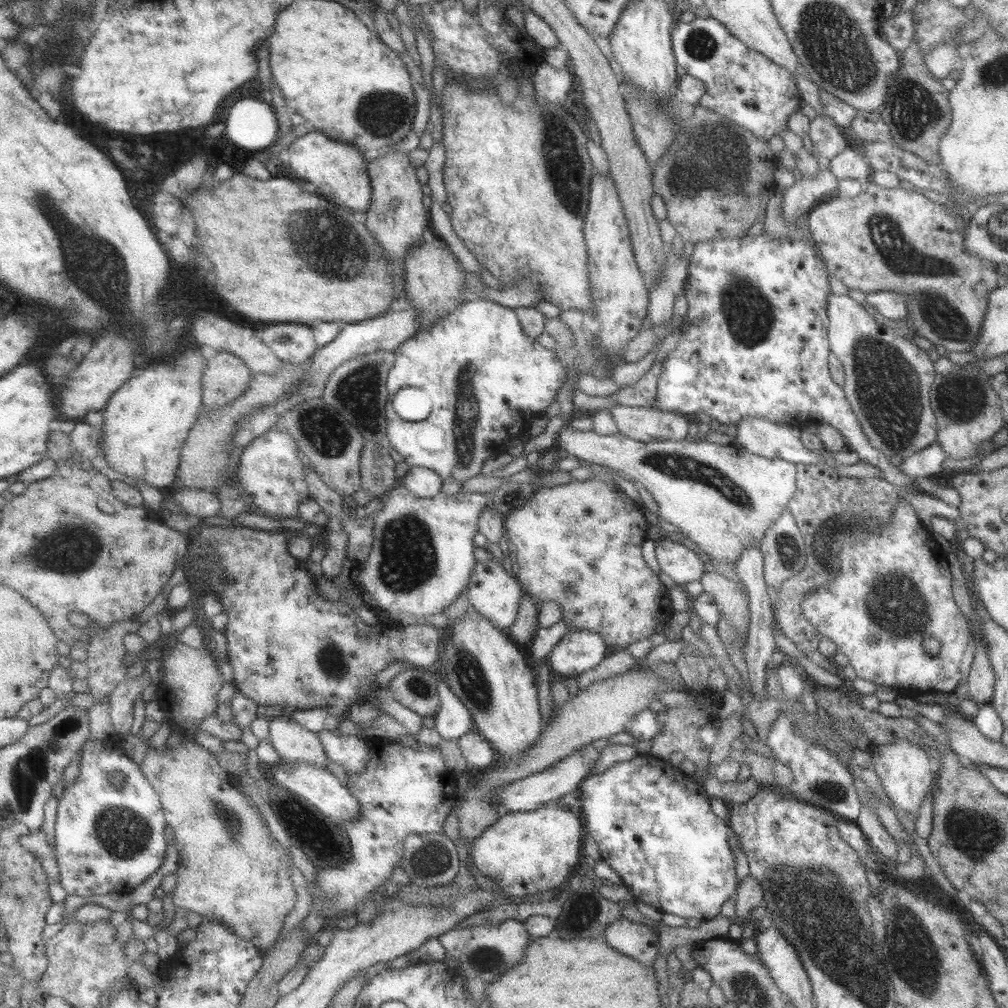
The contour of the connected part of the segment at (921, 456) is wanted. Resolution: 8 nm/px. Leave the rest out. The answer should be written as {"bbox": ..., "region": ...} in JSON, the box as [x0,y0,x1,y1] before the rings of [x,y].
{"bbox":[899,442,948,480],"region":[[[934,442],[924,450],[912,454],[910,458],[904,458],[899,470],[912,480],[923,477],[934,478],[942,474],[943,462],[946,460],[948,460],[946,453]]]}

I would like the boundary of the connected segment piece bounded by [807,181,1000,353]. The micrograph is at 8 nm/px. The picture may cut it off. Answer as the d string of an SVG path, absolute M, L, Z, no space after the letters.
M870 181L866 182L865 185L866 187L860 192L860 195L854 198L835 197L830 202L820 202L809 212L807 223L811 232L811 238L814 239L817 248L820 249L820 254L826 260L828 272L839 278L850 291L860 291L861 293L864 292L864 294L890 291L903 294L903 297L907 298L909 304L908 318L915 324L919 338L928 338L928 340L932 340L930 342L932 346L944 346L948 352L970 352L981 333L981 326L983 325L984 315L987 313L990 293L1000 286L1000 277L996 272L997 265L993 262L982 260L979 256L965 252L963 243L966 230L965 223L960 215L948 212L945 205L928 200L922 193L920 194L914 191L912 187L906 185L896 188L884 188Z

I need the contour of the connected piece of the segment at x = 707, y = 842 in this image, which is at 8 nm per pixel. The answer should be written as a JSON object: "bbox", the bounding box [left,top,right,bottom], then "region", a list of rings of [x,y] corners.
{"bbox":[579,748,737,921],"region":[[[646,748],[640,754],[629,761],[614,764],[601,774],[590,774],[579,785],[580,812],[586,817],[586,828],[598,843],[601,860],[607,862],[610,868],[623,881],[623,888],[633,894],[635,901],[652,906],[660,913],[673,914],[684,919],[696,918],[698,921],[710,921],[721,914],[721,907],[736,893],[737,875],[735,870],[734,856],[730,849],[728,837],[731,826],[726,820],[718,818],[711,809],[714,801],[706,794],[703,785],[698,784],[692,775],[686,774],[680,767],[672,765],[668,759],[656,757],[648,752]]]}

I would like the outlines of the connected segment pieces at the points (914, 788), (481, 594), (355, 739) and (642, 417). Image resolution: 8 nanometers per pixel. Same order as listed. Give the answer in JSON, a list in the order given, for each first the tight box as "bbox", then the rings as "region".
[{"bbox":[871,740,934,816],"region":[[[897,740],[871,749],[871,768],[877,772],[886,796],[898,810],[908,816],[918,816],[934,781],[934,764],[926,751],[915,742]]]},{"bbox":[468,559,527,631],"region":[[[494,559],[478,562],[468,592],[470,604],[486,618],[489,618],[496,626],[507,631],[516,624],[524,600],[522,595],[527,594],[518,575],[513,574],[508,565],[499,563]]]},{"bbox":[321,730,370,773],"region":[[[321,730],[322,740],[329,758],[347,766],[347,772],[361,773],[369,765],[370,745],[368,738],[342,732],[342,730]]]},{"bbox":[610,405,692,442],"region":[[[617,405],[610,408],[619,433],[638,442],[686,439],[692,418],[653,407]]]}]

